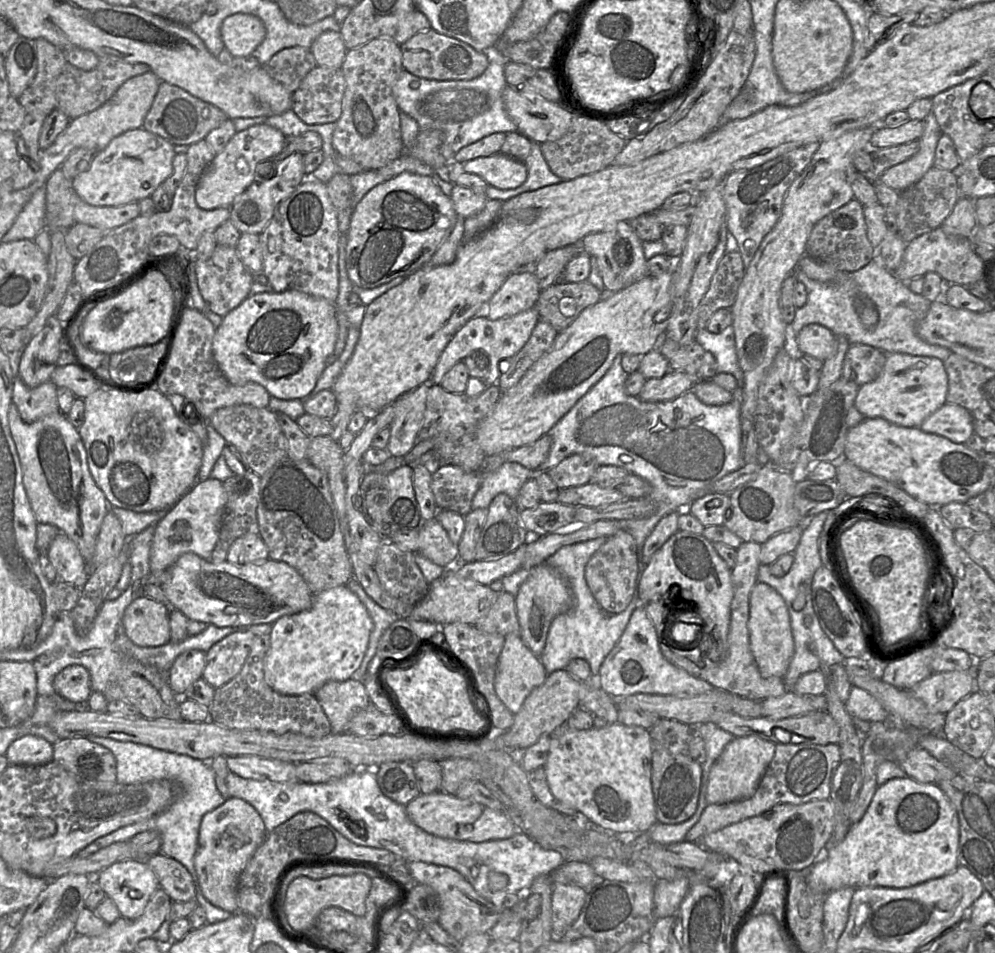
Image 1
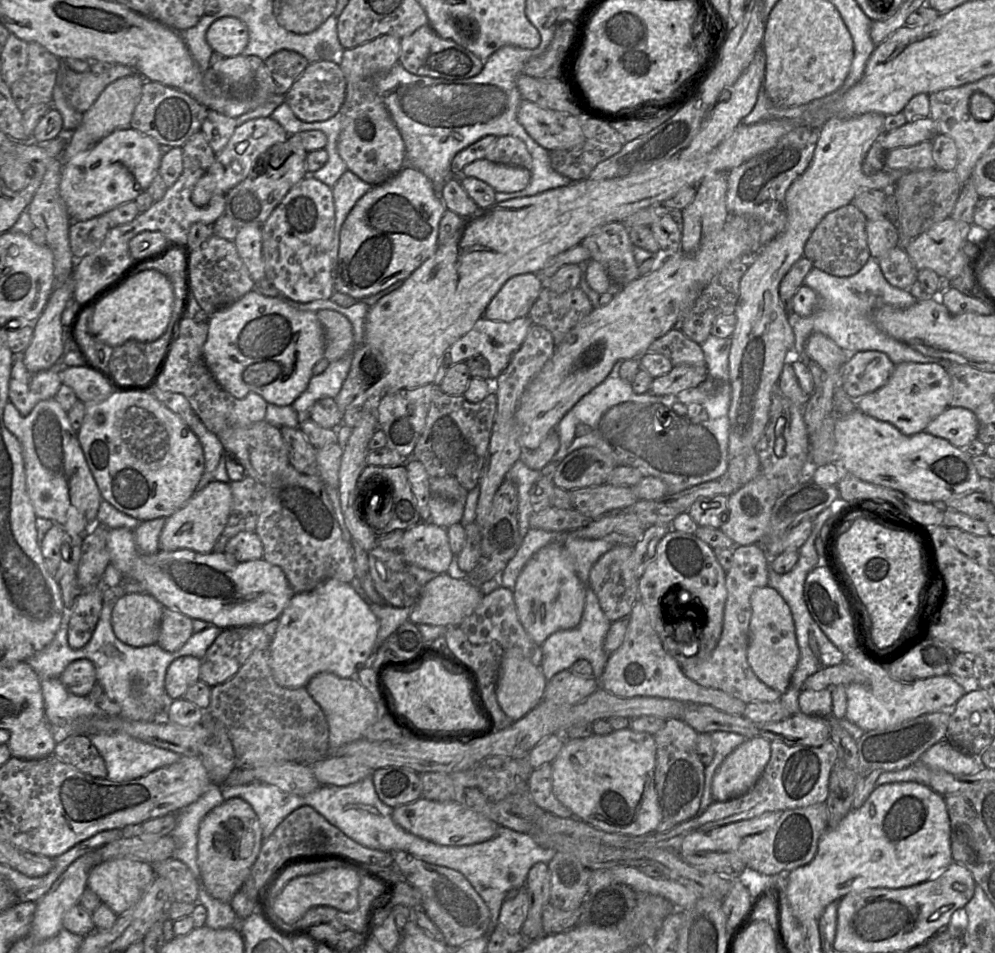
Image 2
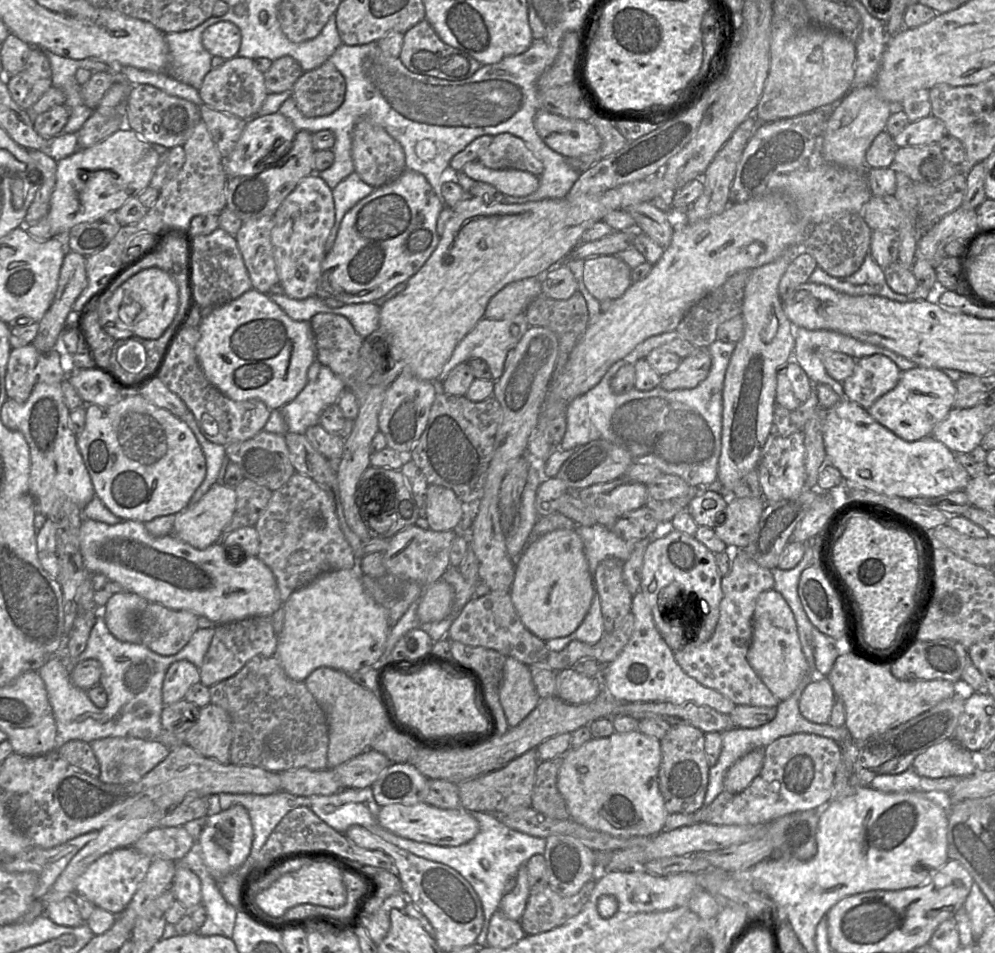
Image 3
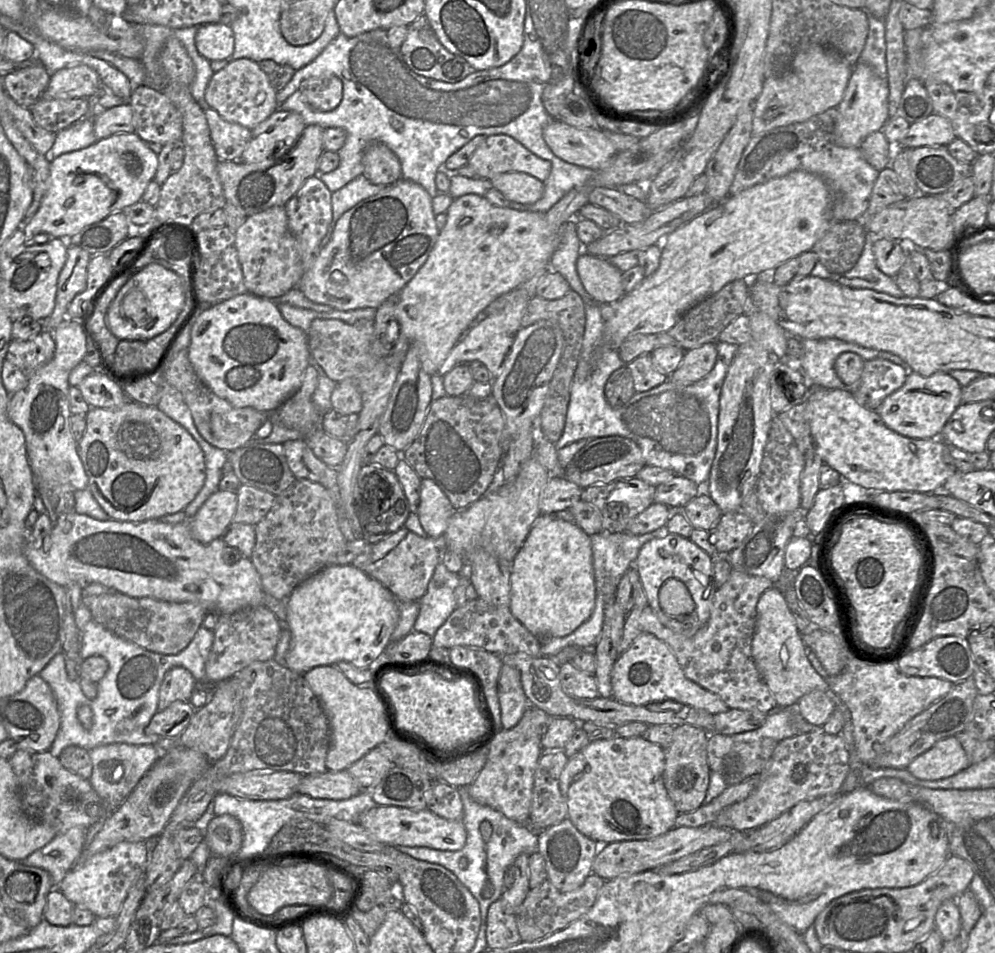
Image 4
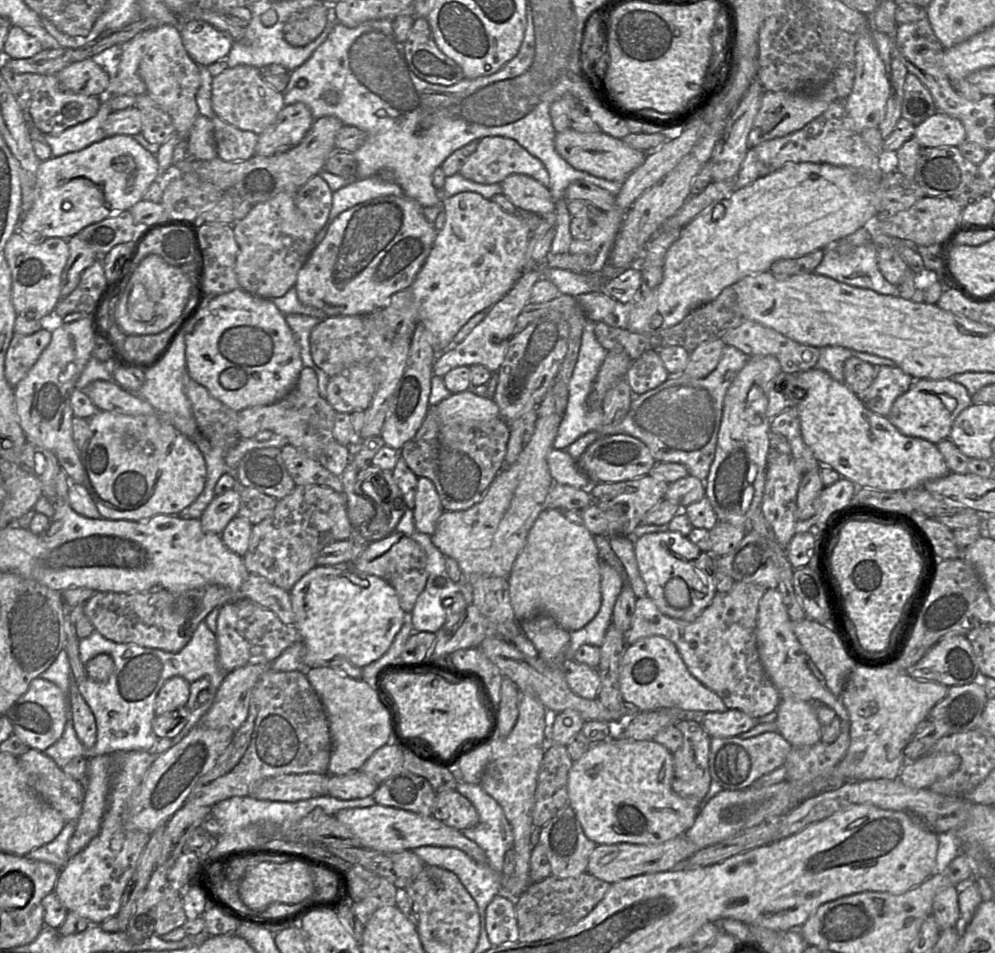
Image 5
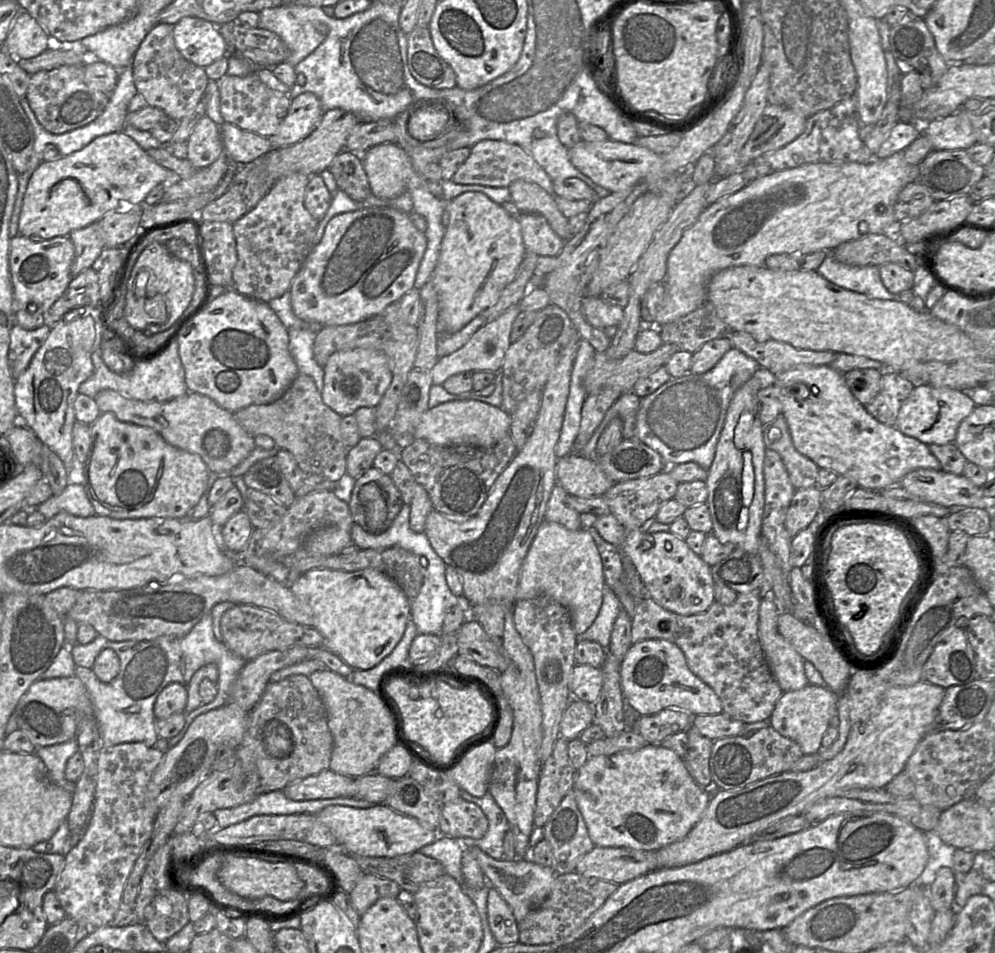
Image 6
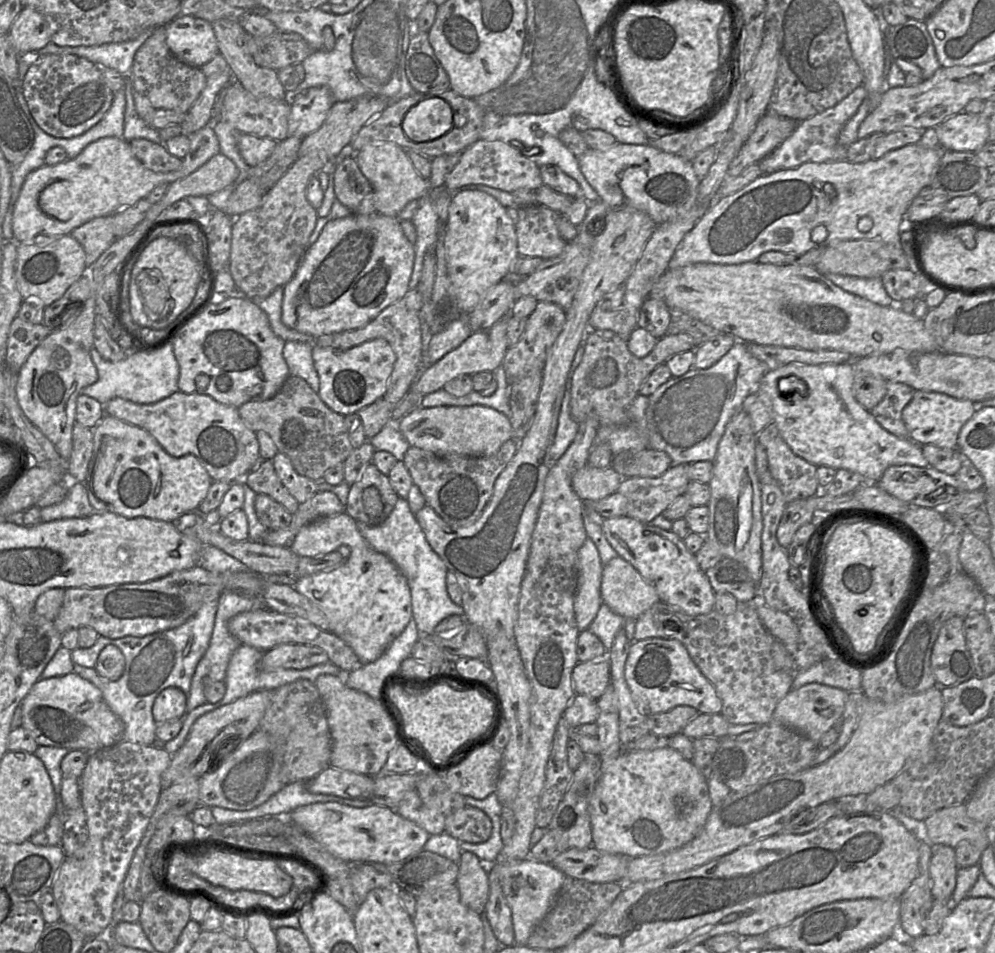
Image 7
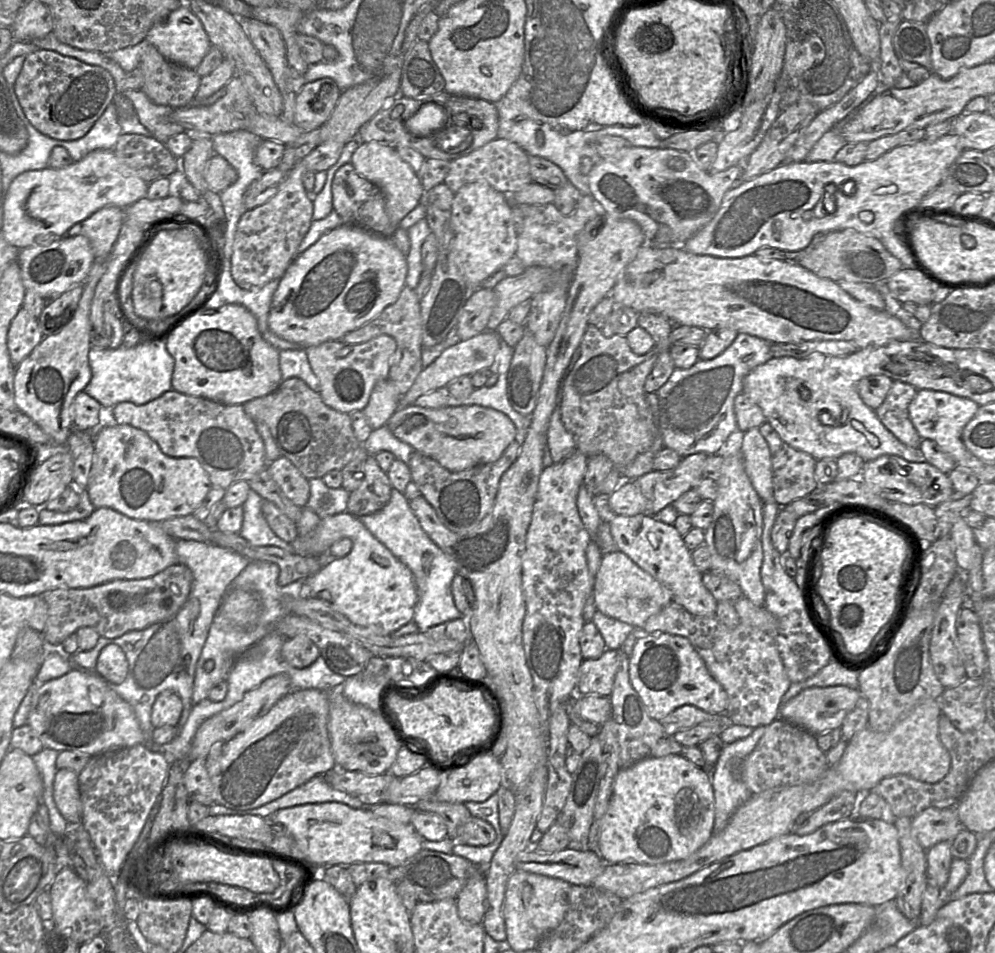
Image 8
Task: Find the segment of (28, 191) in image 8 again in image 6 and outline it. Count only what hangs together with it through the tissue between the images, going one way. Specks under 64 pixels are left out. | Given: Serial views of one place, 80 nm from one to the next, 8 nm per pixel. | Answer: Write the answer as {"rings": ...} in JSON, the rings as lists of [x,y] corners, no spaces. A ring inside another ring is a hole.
{"rings":[[[206,115],[197,121],[186,143],[186,159],[197,169],[210,166],[224,154],[220,129]],[[123,131],[113,132],[92,140],[83,149],[53,161],[42,161],[31,175],[19,216],[20,235],[38,235],[43,240],[68,236],[72,231],[98,222],[121,206],[144,204],[148,193],[157,185],[169,185],[182,179],[175,172],[156,163],[145,150]]]}

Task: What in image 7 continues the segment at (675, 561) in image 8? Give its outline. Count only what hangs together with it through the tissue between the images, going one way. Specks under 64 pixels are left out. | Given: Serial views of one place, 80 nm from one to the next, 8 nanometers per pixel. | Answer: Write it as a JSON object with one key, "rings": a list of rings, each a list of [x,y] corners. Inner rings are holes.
{"rings":[[[628,516],[606,518],[601,527],[618,555],[631,563],[655,588],[661,602],[691,616],[714,610],[716,593],[695,555],[687,549],[684,539],[671,530],[666,531]]]}

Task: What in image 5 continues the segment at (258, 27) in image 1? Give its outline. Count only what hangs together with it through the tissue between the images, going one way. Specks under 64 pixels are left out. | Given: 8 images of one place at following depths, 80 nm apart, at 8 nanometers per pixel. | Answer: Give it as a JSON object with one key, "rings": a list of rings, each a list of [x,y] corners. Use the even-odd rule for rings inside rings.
{"rings":[[[202,20],[183,21],[179,33],[190,58],[199,66],[224,59],[233,45],[228,35]]]}

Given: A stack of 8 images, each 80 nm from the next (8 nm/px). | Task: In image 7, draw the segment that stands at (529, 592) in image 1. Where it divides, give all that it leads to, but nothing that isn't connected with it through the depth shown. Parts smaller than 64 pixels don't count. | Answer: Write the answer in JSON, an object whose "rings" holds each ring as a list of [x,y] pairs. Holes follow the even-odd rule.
{"rings":[[[588,537],[578,551],[577,589],[574,612],[579,631],[589,628],[602,604],[603,564],[594,542]]]}

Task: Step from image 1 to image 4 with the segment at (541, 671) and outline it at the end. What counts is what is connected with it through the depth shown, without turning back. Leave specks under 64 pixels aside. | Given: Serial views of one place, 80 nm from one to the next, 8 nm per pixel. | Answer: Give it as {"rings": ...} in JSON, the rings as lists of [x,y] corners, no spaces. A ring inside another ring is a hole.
{"rings":[[[503,664],[498,681],[498,698],[502,728],[516,726],[530,705],[521,683],[521,673],[515,667]]]}

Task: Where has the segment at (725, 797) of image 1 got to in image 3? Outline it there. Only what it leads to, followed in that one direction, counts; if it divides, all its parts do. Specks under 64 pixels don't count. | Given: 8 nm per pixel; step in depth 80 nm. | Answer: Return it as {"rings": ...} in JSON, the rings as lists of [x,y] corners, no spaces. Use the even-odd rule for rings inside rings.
{"rings":[[[754,749],[737,760],[725,774],[723,791],[734,795],[744,791],[760,773],[764,758],[764,749]]]}

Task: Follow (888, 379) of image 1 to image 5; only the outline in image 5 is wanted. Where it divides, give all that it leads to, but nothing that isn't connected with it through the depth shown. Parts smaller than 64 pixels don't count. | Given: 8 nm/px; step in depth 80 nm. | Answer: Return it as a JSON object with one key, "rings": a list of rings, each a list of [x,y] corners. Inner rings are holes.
{"rings":[[[918,379],[907,392],[895,400],[887,419],[905,436],[918,437],[938,444],[949,439],[956,417],[971,404],[971,396],[965,387],[952,379]]]}

